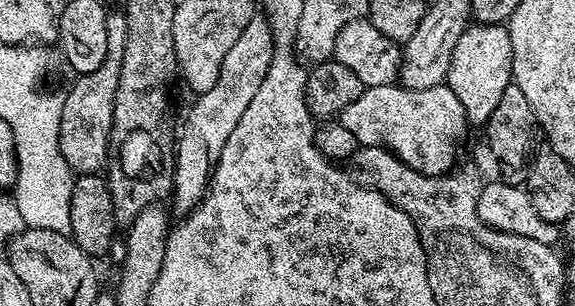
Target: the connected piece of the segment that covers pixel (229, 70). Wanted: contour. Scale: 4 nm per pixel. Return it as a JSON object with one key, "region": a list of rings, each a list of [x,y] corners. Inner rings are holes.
{"region":[[[266,17],[251,18],[249,24],[245,24],[245,32],[241,32],[241,37],[233,43],[233,48],[229,48],[225,60],[221,60],[217,84],[213,84],[209,92],[194,99],[195,103],[179,130],[179,138],[177,134],[177,145],[174,147],[174,191],[169,202],[175,205],[179,216],[190,214],[206,196],[211,175],[221,160],[221,148],[225,148],[225,140],[229,140],[233,128],[237,128],[237,123],[245,108],[249,108],[257,88],[261,88],[261,80],[265,80],[265,72],[269,72],[273,54],[273,32]]]}

